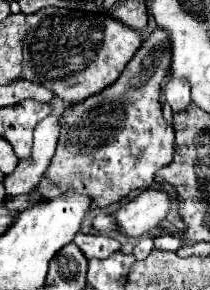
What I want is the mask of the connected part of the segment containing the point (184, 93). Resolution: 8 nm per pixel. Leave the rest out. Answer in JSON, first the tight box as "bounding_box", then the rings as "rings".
{"bounding_box":[163,78,191,112],"rings":[[[169,78],[167,86],[163,88],[165,92],[165,98],[167,102],[171,104],[171,108],[177,112],[177,110],[185,110],[191,102],[191,88],[189,88],[189,82],[187,80],[175,80],[175,78]]]}

